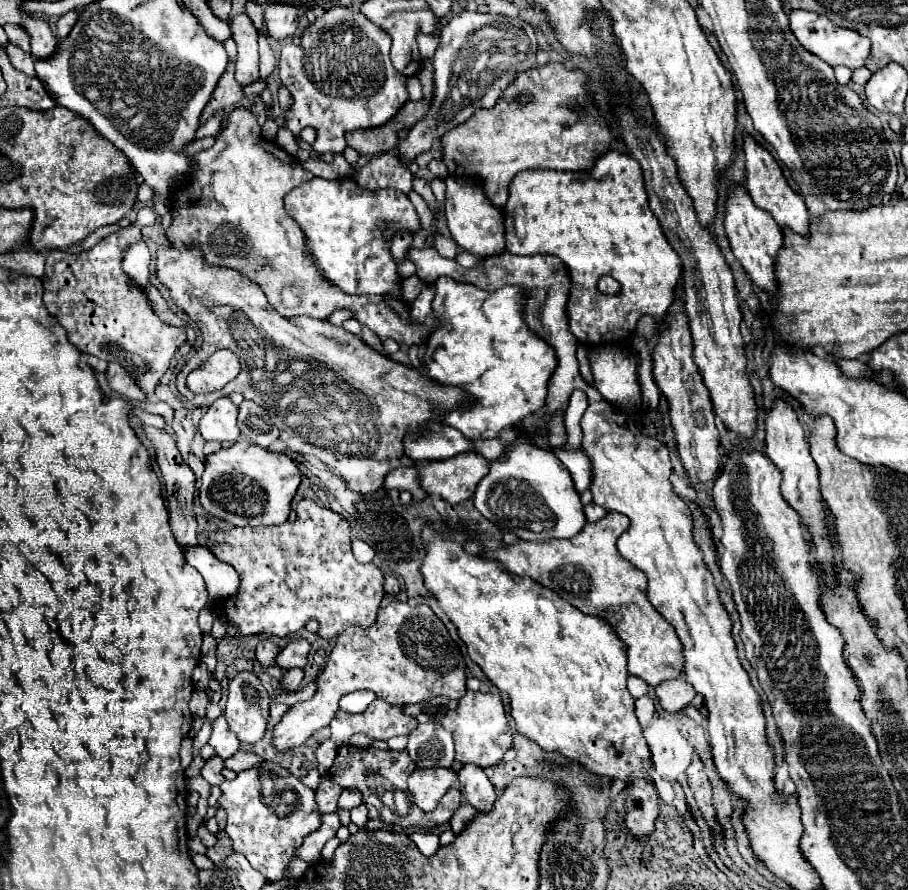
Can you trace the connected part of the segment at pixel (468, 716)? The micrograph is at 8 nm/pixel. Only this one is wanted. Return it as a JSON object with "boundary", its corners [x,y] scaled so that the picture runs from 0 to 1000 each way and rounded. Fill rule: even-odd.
{"boundary":[[[513,778],[500,798],[493,798],[489,804],[480,807],[474,804],[476,811],[487,813],[493,822],[498,822],[500,838],[502,838],[502,854],[509,858],[524,858],[529,863],[537,863],[551,858],[557,843],[564,836],[564,820],[559,816],[555,793],[551,780],[531,780],[531,778]]]}

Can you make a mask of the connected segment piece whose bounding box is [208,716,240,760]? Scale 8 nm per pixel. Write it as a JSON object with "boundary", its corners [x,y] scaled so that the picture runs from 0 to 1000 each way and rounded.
{"boundary":[[[244,804],[238,807],[236,813],[233,813],[233,827],[231,827],[229,836],[236,838],[238,847],[244,854],[258,849],[264,843],[264,834],[260,831],[260,827],[256,827],[256,822],[251,822],[251,813],[249,813],[249,809]]]}

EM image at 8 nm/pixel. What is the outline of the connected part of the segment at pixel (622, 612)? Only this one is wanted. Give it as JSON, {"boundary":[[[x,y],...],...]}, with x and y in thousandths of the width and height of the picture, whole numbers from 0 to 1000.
{"boundary":[[[670,575],[667,582],[659,587],[645,587],[645,591],[628,607],[573,607],[570,611],[537,620],[537,627],[553,631],[562,645],[586,649],[593,656],[615,665],[615,670],[639,688],[656,690],[659,694],[667,697],[692,728],[692,755],[707,762],[716,771],[725,771],[727,766],[747,762],[751,757],[751,724],[742,706],[714,676],[711,647],[692,634],[678,618],[681,602],[674,600],[685,600],[692,589],[692,580]]]}

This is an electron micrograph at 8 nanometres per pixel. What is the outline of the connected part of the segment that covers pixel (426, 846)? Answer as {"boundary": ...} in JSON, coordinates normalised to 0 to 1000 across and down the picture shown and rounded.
{"boundary":[[[456,935],[452,937],[452,944],[458,948],[458,953],[467,960],[467,962],[476,962],[482,955],[482,939],[476,935]]]}

